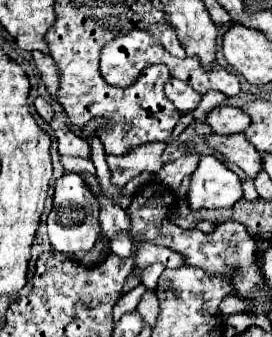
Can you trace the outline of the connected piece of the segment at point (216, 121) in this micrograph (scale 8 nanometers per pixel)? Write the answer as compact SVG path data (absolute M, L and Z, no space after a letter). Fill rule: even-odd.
M220 106L220 108L214 108L206 122L212 126L212 130L216 134L222 134L222 136L232 136L232 134L240 134L248 128L250 124L250 116L244 114L240 108L232 108L232 106Z

